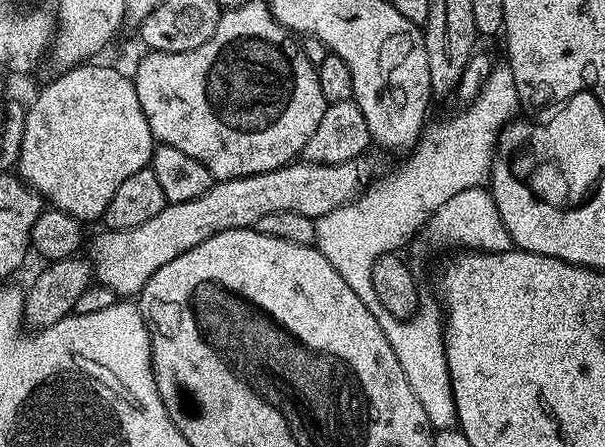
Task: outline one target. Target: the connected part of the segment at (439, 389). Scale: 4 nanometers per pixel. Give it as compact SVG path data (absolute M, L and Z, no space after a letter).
M425 304L406 320L389 314L387 323L381 323L381 331L385 331L389 347L393 347L393 355L397 355L405 371L405 379L409 379L409 387L413 387L413 395L421 399L421 407L425 407L425 415L435 431L449 429L456 424L451 376L445 359L444 328L440 306L438 309L435 305Z

